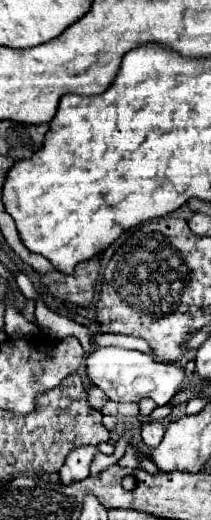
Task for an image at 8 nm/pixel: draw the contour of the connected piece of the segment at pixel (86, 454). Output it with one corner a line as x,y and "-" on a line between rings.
79,446
77,450
69,452
69,458
65,460
59,476
63,484
71,484
77,480
85,480
89,476
89,466
93,456
97,454
97,446

